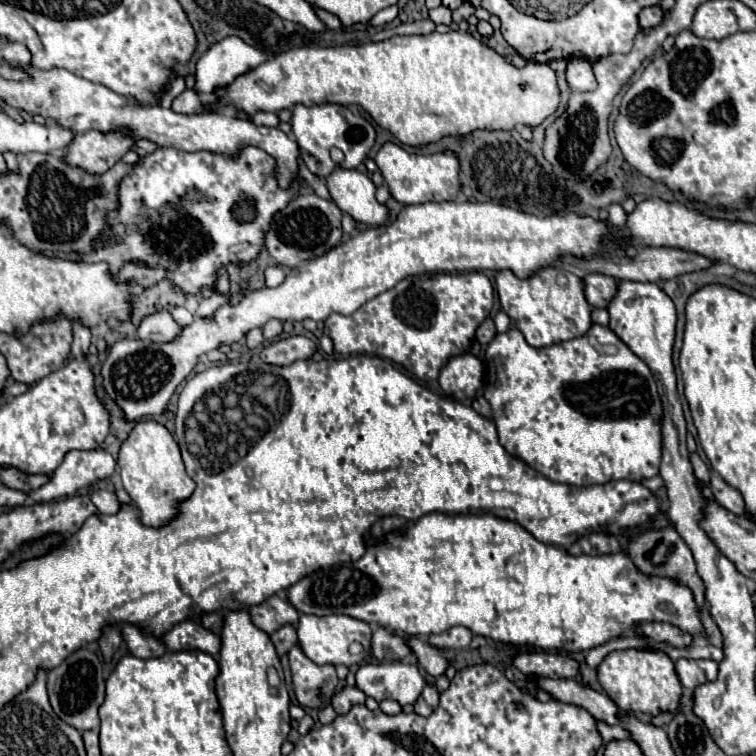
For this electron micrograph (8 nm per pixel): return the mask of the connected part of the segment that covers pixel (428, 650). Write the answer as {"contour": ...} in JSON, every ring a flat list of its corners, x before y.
{"contour":[[407,636,407,642,411,644,411,648,413,648,413,652,415,652,417,660,419,660,419,666,423,666,427,674,437,678,447,670,449,662,437,648,431,648,431,644,427,644,427,642,419,640,419,638,409,638]]}

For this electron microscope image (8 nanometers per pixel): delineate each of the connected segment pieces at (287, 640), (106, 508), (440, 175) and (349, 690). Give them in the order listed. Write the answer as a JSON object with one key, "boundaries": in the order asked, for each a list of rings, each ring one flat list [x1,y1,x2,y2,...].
{"boundaries":[[[287,624,287,626,281,626,277,632,273,632,273,634,271,634,271,640,273,640,273,644,275,644,277,654,283,656,283,654,287,654,287,652,291,650,291,646,297,642,297,632,295,632,295,628,293,628,291,624]],[[95,490,95,492,91,494,91,500,93,500,93,504,97,506,97,510,103,512,103,514,115,514,115,512,119,510,119,500,117,500,117,496,115,496,113,492,109,492,109,490]],[[385,142,375,156,375,162,389,186,391,196,401,204,423,204,427,200,455,200,461,192,459,158,453,150,443,150,439,154,415,154,399,144]],[[345,686,339,692,335,692,335,696,331,698,331,706,335,708,337,714,347,714,355,704,363,704,363,702,365,702,365,694,355,686]]]}

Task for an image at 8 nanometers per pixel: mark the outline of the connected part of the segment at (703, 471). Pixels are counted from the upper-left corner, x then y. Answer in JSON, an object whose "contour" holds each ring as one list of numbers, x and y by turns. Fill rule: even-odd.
{"contour":[[691,452,691,454,689,454,689,460,691,460,691,466,693,466,693,472,695,472,695,476,707,484,709,470,707,470,705,462,699,458,699,454,697,454,697,452]]}

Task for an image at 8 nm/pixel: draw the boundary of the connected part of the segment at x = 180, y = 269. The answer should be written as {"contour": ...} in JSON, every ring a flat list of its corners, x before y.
{"contour":[[253,146,243,148,237,158,157,148,119,184,121,208,109,214,115,246,95,248,81,258,107,262,111,274,117,274,127,260,143,260,167,268,167,278,175,286,199,296,201,286,213,288,217,268,229,262,251,262,259,254,271,216,299,192,297,184,279,188,273,174,275,160]]}

